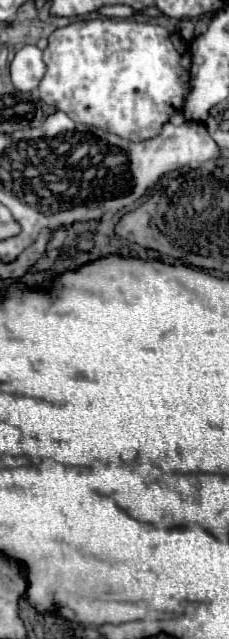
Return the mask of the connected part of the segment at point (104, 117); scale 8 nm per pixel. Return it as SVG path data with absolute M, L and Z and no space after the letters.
M134 18L78 20L48 36L48 48L44 50L48 72L38 86L38 94L42 102L66 112L78 124L94 126L132 142L142 142L156 136L170 116L182 110L188 92L190 60L188 44L178 32L170 32L164 26Z

